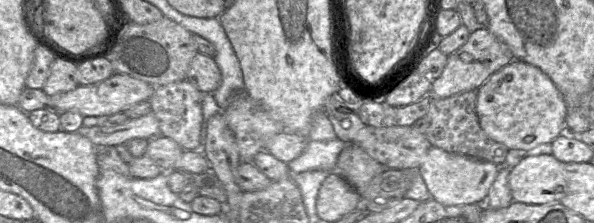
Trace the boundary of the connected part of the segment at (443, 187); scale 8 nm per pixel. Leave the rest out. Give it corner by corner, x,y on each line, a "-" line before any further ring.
431,147
418,168
431,198
446,206
483,203
495,181
499,166
488,161
477,160
460,154

